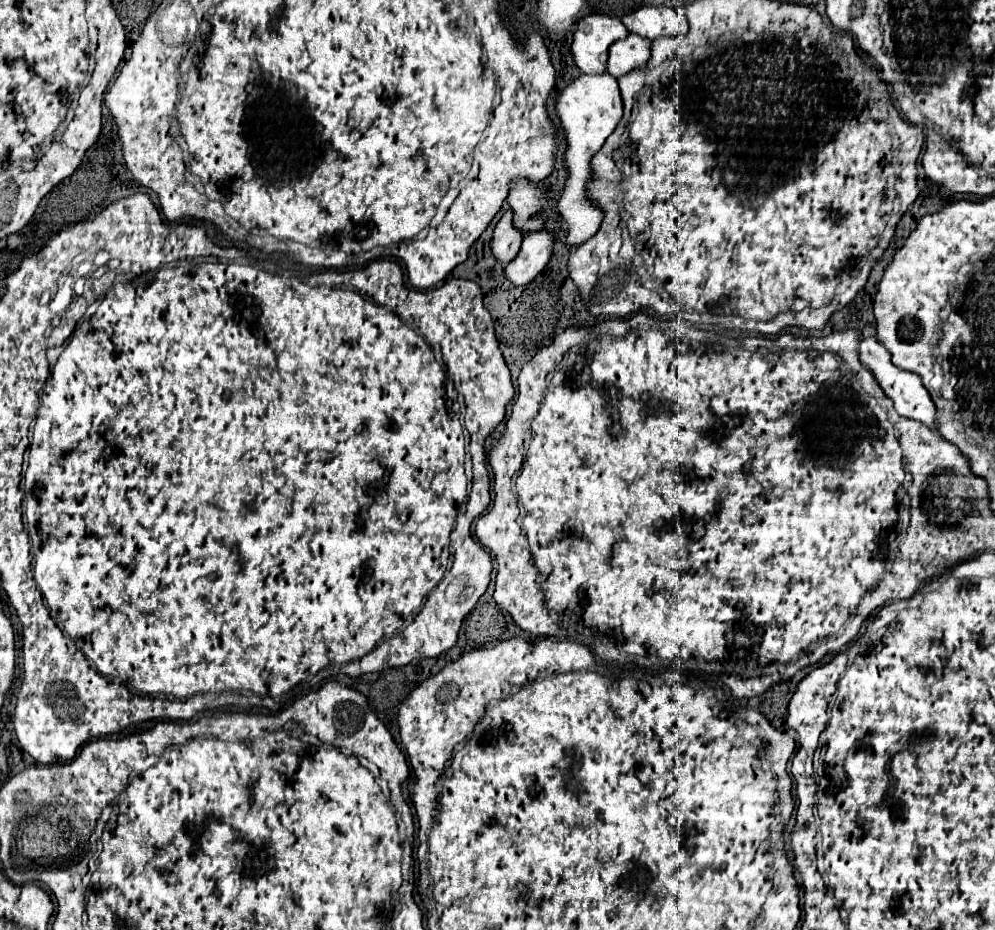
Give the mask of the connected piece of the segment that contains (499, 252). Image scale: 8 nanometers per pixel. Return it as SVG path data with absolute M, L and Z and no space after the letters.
M506 211L504 217L498 221L490 241L492 255L496 257L496 261L506 265L518 255L520 243L522 243L522 235L512 227L512 211Z

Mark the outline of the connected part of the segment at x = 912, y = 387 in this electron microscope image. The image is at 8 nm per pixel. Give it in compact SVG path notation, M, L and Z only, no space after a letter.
M874 337L870 339L862 339L860 341L860 347L858 347L858 357L860 357L860 363L862 367L866 367L874 379L878 381L878 385L882 387L882 391L892 399L894 403L894 409L900 417L906 417L906 419L914 419L914 421L920 421L924 423L926 427L930 427L932 431L936 431L936 425L934 425L934 417L936 417L936 407L934 407L934 401L930 399L928 391L924 389L922 385L922 379L910 371L902 371L898 369L896 365L892 365L890 361L890 355L888 355L888 349Z

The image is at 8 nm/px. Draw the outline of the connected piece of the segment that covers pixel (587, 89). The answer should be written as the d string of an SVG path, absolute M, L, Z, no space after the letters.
M608 73L580 75L558 95L556 115L566 137L564 167L568 171L564 191L556 203L556 213L560 215L562 231L566 235L566 247L576 249L598 231L604 217L602 211L596 211L596 207L592 207L592 203L586 199L586 183L590 179L590 159L594 157L594 153L600 151L606 137L612 135L618 121L622 119L622 97L616 79Z

